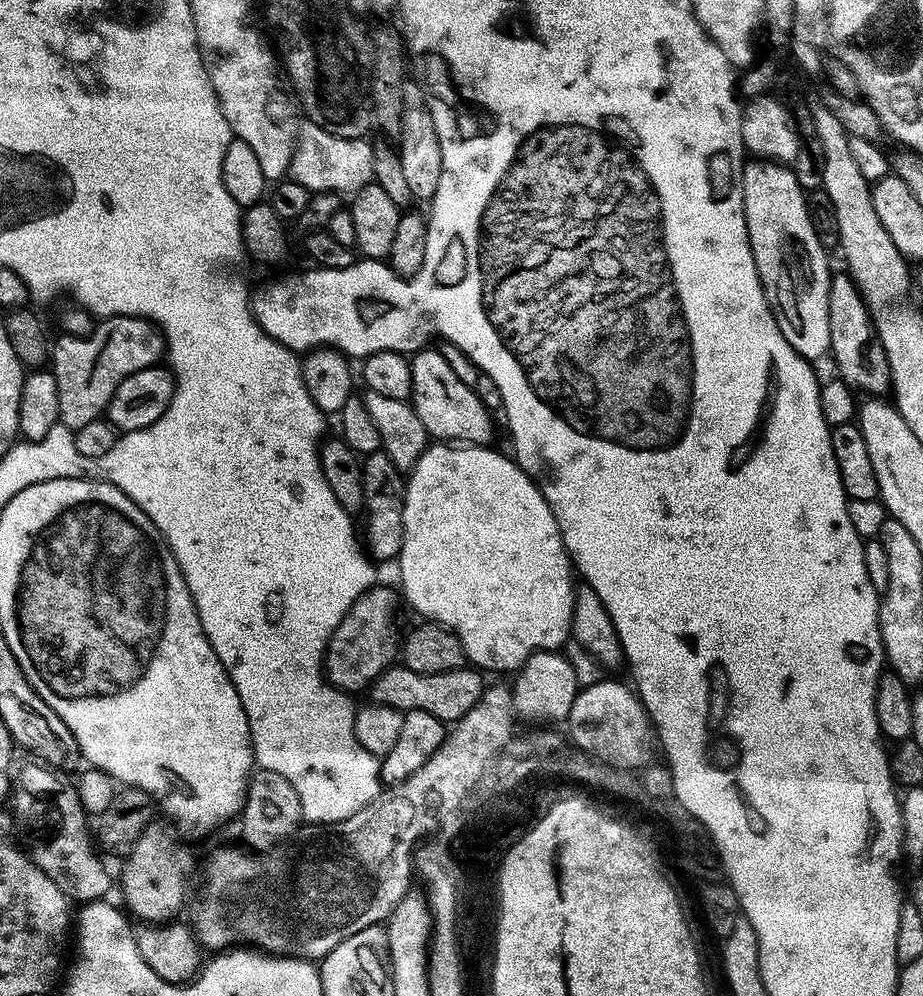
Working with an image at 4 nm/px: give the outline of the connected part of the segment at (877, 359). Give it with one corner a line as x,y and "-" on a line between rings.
847,274
833,275
830,286
830,338
832,339
831,359
836,359
836,368
839,379
843,380
857,393
867,394
872,398
884,398
892,392
892,371
888,355
884,353
884,346
880,343
876,331
876,322
873,313
864,302
864,296
860,293
860,287
854,283

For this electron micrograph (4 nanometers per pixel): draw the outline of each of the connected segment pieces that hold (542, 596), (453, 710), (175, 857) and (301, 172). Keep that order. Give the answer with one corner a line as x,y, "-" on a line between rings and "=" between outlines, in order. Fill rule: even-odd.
440,442
429,447
416,467
411,470
406,480
404,497
404,548
398,557
400,564
400,580
404,583
402,596
412,603
416,612
424,615
428,622
441,624
449,628
462,642
464,653
477,669
485,673
512,672
524,667
529,659
538,652
559,653
569,643
573,635
572,619
574,618
576,587
572,582
574,565
568,555
568,547
564,544
564,535
560,533
558,522
540,492
540,485
521,470
515,459
503,456
500,452
491,452
491,447
449,446
=
393,666
383,672
376,683
371,685
371,703
385,704
388,708
396,708
399,712
413,712
426,710
426,714
434,714
445,726
459,724
466,714
478,706
486,691
486,679
483,671
472,666
465,666
458,670
450,670
446,674
414,674
414,670
403,666
=
167,818
153,820
142,836
142,842
127,853
124,877
120,888
124,891
127,911
144,920
145,925
159,926
177,919
184,908
184,894
188,888
188,852
184,849
185,837
179,828
=
311,122
300,125
296,136
296,153
292,159
290,179
298,186
306,186
313,194
335,192
341,198
355,197
368,184
375,181
374,148
367,139
347,140
332,136
322,126

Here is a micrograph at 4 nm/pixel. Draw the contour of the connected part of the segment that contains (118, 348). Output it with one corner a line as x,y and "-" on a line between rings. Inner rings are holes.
113,316
105,319
97,323
86,336
64,334
61,337
57,344
55,341
50,352
50,371
58,382
60,423
73,430
90,426
90,422
101,419
107,413
118,386
122,386
126,378
134,378
134,374
142,370
157,367
166,356
166,345
160,329
155,324
138,320
134,316

